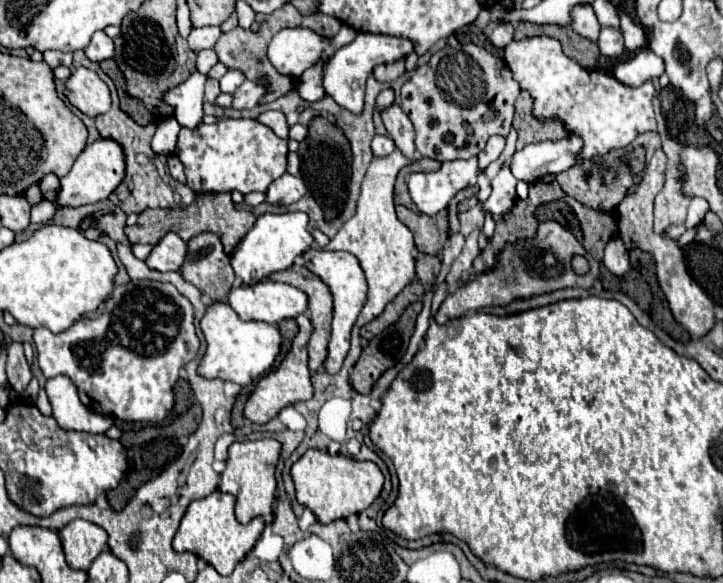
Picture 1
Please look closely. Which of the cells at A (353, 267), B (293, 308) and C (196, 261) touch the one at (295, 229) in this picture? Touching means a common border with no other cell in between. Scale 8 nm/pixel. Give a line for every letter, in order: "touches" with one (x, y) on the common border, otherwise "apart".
A: touches (305, 251)
B: touches (252, 284)
C: touches (232, 268)

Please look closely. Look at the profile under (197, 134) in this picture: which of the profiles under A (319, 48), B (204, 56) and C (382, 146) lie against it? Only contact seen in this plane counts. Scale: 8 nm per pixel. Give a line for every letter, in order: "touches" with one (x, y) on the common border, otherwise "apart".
A: apart
B: apart
C: apart

